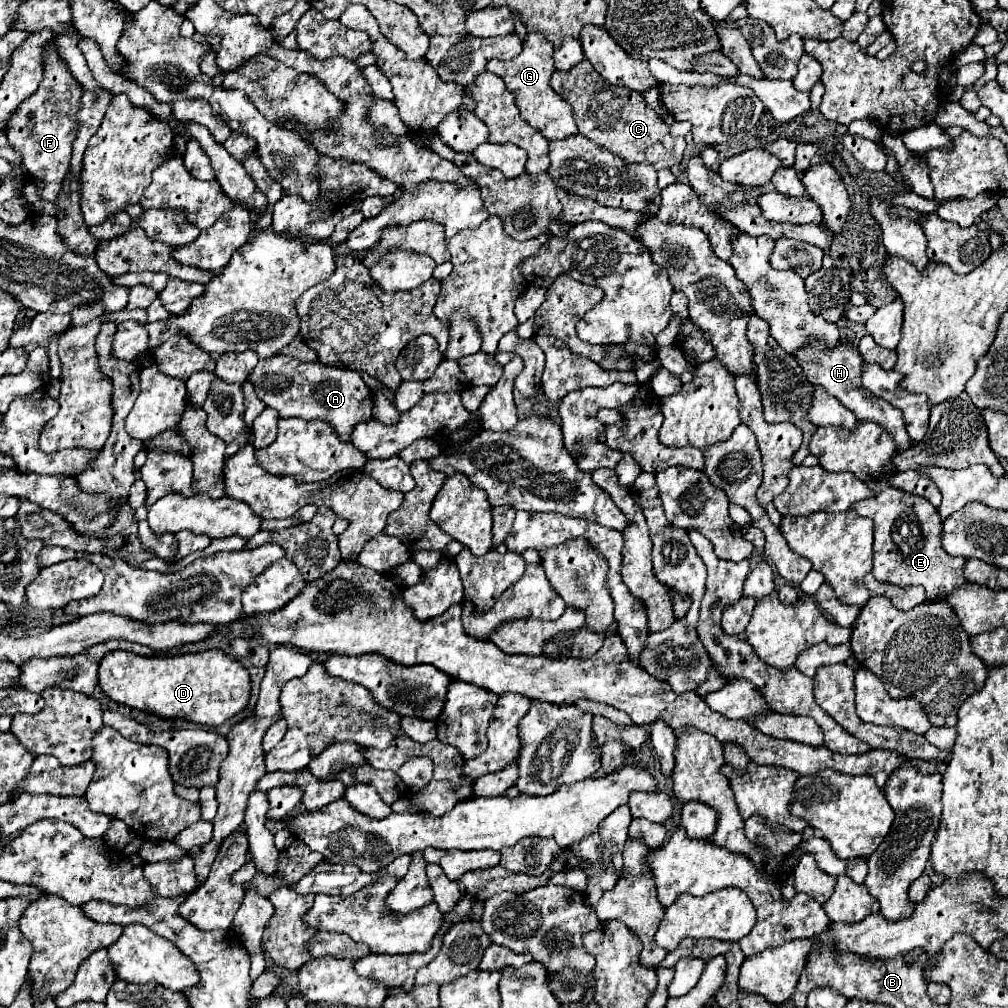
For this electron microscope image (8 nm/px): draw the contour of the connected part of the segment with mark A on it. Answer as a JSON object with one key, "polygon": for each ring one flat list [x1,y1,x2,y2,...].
{"polygon":[[276,354,272,358,260,358,248,380,254,384,258,398,274,408,280,418,304,418,304,420,322,420,336,428,336,434,342,442,350,442,356,422,366,422,372,418,372,392,362,382,360,374,348,368,304,364,296,358]]}

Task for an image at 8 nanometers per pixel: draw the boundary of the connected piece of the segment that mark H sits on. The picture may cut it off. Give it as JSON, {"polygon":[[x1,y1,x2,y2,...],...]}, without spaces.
{"polygon":[[812,340,810,346,806,346,804,350,800,350,796,354,796,360,802,366,808,382,812,382,816,386,822,386,828,394,836,396,846,408,850,408,854,412,858,422,866,422,866,420,876,422,882,430,892,434,898,452,904,452,908,448,908,432,904,428,904,418,902,418,900,410,894,408,894,406,888,406,888,402,868,394,868,390,862,388,862,384,860,384,860,368,862,368,864,360,862,360,862,356,856,352,856,348,852,344,848,344,848,346,836,344,834,350,826,350,824,346,818,346,816,340]]}

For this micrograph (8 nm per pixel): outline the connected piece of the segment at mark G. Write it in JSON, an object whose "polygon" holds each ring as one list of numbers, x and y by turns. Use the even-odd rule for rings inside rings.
{"polygon":[[528,32,528,36,522,42,522,52,516,58,508,62,492,58,486,64,486,70,500,76,506,82,508,90,516,96,516,106,524,122,540,130,540,134,544,134,546,140,562,140,570,134,576,134,578,128,572,118,572,106,568,106,568,102,564,102,564,98,560,98,550,86,550,76,554,72,552,52,552,44,542,34]]}

